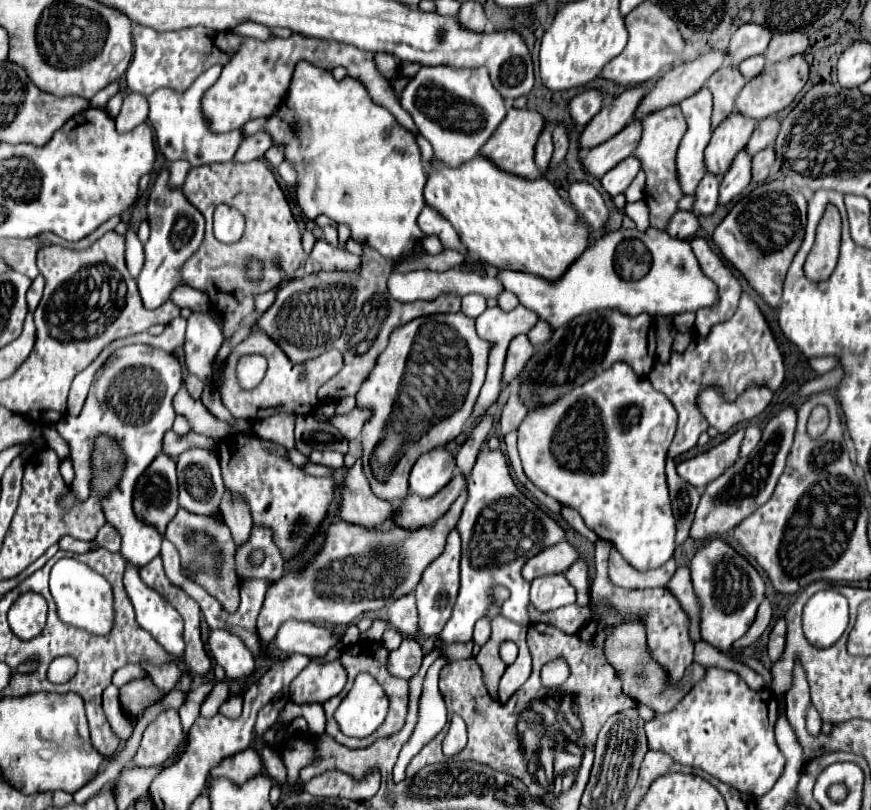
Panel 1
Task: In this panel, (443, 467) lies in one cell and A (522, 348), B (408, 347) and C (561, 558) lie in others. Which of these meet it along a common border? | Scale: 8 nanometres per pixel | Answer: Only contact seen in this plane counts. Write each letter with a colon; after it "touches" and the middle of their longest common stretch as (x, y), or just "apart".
A: apart
B: touches (416, 461)
C: apart

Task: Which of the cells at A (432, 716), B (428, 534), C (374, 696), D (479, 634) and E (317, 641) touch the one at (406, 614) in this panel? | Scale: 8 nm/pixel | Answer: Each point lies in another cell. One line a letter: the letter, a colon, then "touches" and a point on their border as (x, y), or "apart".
A: apart
B: touches (400, 597)
C: apart
D: apart
E: apart

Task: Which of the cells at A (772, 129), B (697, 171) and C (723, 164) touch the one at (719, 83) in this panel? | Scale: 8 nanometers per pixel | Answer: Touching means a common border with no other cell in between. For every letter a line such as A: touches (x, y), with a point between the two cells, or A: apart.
A: apart
B: touches (712, 105)
C: touches (724, 119)

